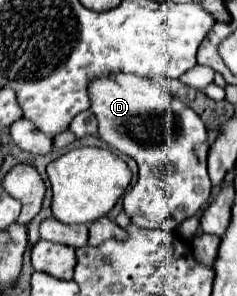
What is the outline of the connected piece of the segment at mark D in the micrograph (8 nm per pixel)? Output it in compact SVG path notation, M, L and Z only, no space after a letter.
M110 72L92 78L88 84L88 96L92 100L90 112L98 120L98 136L122 154L132 156L140 170L136 186L124 196L124 212L140 228L162 228L166 232L174 232L186 218L194 216L210 198L212 186L206 172L206 154L210 144L206 138L204 122L192 108L170 96L158 80L142 78L136 74Z

